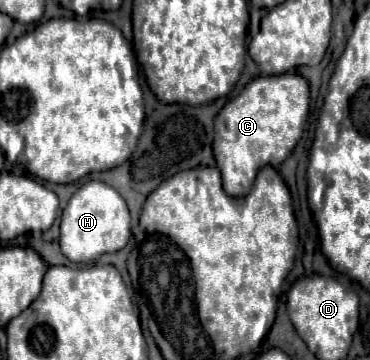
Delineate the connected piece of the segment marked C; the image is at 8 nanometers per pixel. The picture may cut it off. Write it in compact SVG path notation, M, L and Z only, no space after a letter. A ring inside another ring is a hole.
M297 72L279 76L259 76L243 92L227 102L215 118L213 156L223 176L223 190L229 196L245 196L251 190L255 174L263 166L277 168L303 136L305 116L309 112L309 84Z

